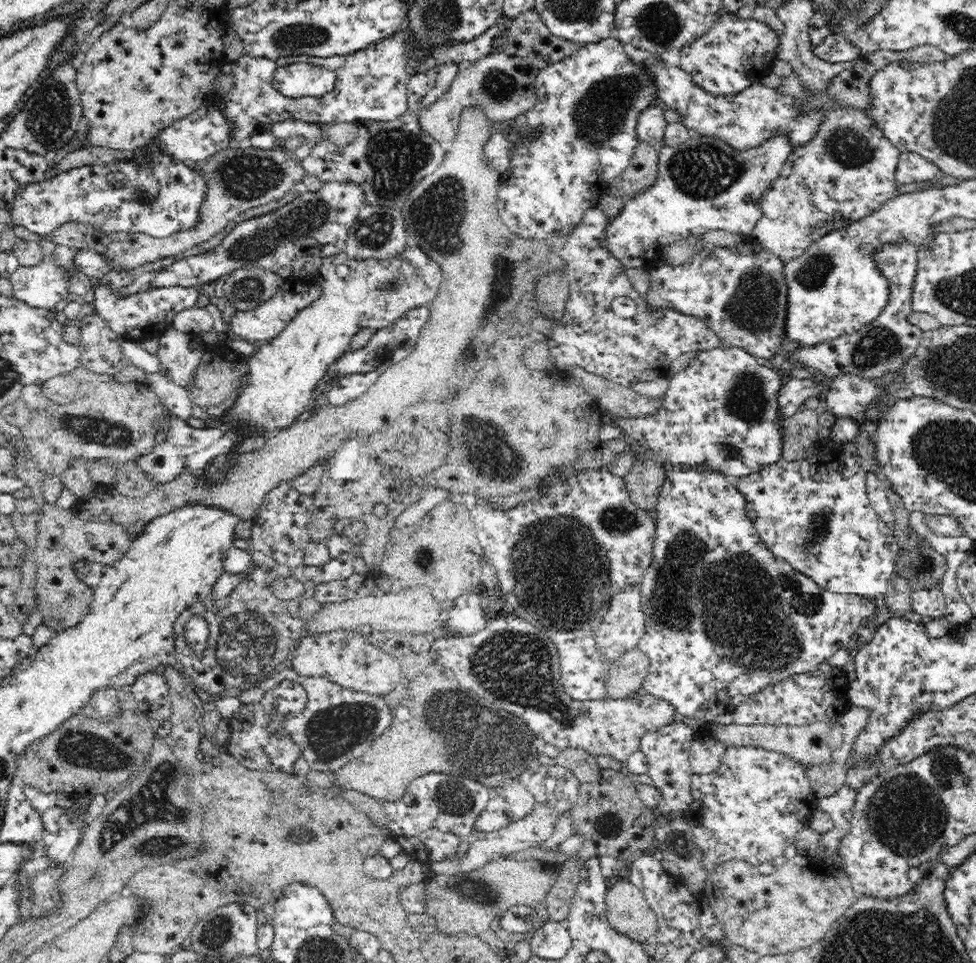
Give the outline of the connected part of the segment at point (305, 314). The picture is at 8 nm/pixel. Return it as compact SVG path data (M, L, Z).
M404 244L400 252L394 252L392 256L386 254L382 258L352 260L344 252L323 258L316 273L321 295L301 310L274 340L258 345L256 354L249 362L250 386L241 394L241 401L223 417L224 421L234 425L236 420L246 420L246 423L258 425L264 432L292 425L294 420L309 412L312 390L337 357L349 349L352 336L361 328L370 328L372 331L384 328L407 310L426 306L438 292L440 274L438 263L417 244Z

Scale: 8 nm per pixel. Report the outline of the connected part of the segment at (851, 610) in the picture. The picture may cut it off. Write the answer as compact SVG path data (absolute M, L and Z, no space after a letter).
M668 467L668 480L661 488L657 510L657 529L655 536L654 558L643 574L641 587L642 610L644 611L644 632L637 649L649 656L649 667L643 680L642 690L670 700L678 708L681 716L692 716L704 721L712 721L720 714L731 713L748 696L756 694L767 685L773 685L789 676L800 673L813 674L819 665L835 652L847 647L857 628L863 627L864 620L876 615L874 598L858 594L840 594L824 590L813 578L792 568L784 559L777 557L760 538L752 521L745 515L745 501L736 490L734 480L714 472L704 472L696 468Z

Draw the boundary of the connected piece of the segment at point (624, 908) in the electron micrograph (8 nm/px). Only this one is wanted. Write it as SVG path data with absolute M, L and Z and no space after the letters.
M620 880L612 885L607 894L606 911L612 929L641 944L654 940L658 916L634 884Z

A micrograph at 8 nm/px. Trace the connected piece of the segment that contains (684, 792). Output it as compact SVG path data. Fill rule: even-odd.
M681 720L669 724L663 730L644 735L640 750L647 758L647 774L654 781L655 788L660 791L660 802L657 804L658 813L674 813L685 816L693 805L691 793L693 772L688 762L689 747L694 740L694 729L685 725Z

